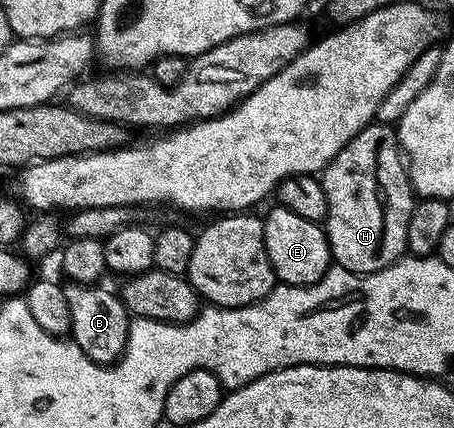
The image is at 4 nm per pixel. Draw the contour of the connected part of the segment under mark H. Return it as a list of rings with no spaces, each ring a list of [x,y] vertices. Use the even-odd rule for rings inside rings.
[[[393,125],[365,126],[321,171],[320,181],[328,200],[326,239],[337,265],[353,274],[371,274],[407,253],[408,220],[416,195]]]

